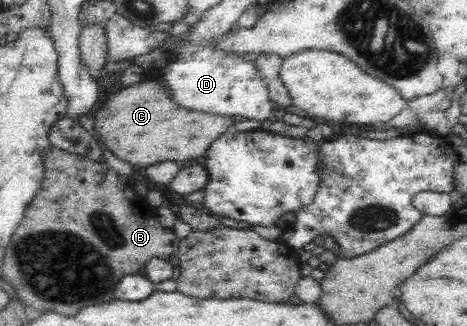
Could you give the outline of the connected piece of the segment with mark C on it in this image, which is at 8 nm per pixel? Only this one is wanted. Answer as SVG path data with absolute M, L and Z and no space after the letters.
M150 81L121 88L108 95L95 110L92 128L100 144L114 156L132 166L152 166L156 163L176 162L198 158L216 137L227 133L239 119L202 112L176 110L158 84Z

